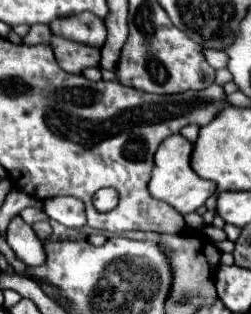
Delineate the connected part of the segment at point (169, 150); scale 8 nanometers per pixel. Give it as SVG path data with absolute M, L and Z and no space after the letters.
M180 134L168 136L156 150L154 170L152 170L152 176L150 176L150 182L148 182L148 190L150 190L152 198L170 204L182 216L190 214L190 212L196 212L216 192L214 182L196 176L194 170L190 168L190 152L192 152L192 144L184 136L180 136Z

